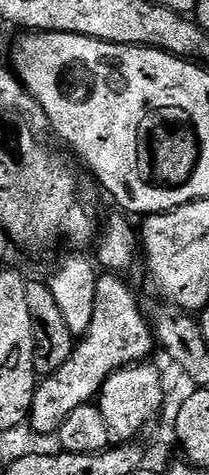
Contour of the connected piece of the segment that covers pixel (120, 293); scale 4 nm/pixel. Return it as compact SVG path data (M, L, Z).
M105 274L97 281L95 290L95 314L91 314L91 326L87 335L74 347L71 358L55 370L55 374L44 377L35 390L31 410L27 421L41 436L60 433L63 422L79 406L88 403L89 396L85 386L99 388L105 374L117 372L120 368L145 362L155 352L155 337L150 321L145 321L141 308L137 305L137 296L120 280L120 275Z

